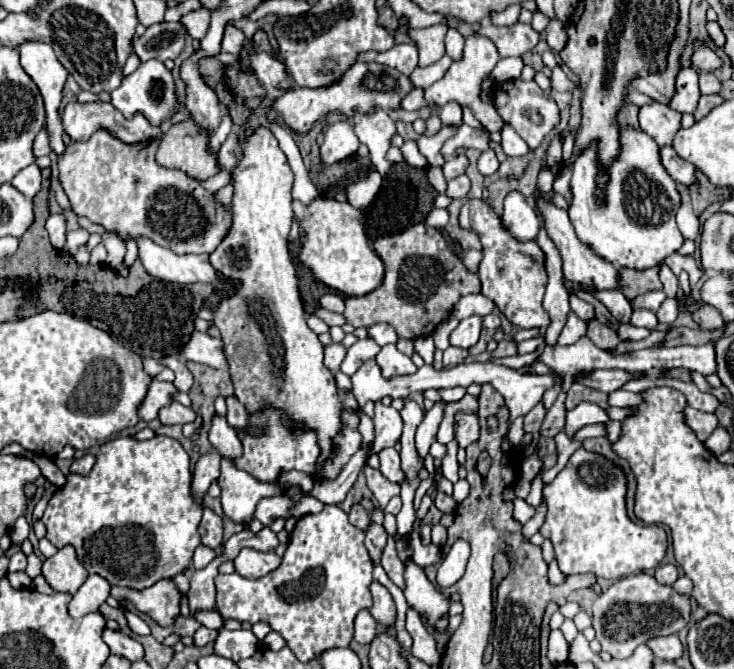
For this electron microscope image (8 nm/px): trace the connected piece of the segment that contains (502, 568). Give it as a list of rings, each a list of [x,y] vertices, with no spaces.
[[[504,552],[498,553],[495,558],[494,558],[494,564],[493,564],[493,569],[494,569],[494,578],[493,578],[493,588],[494,591],[492,591],[492,601],[496,601],[496,596],[497,596],[497,585],[499,582],[505,578],[509,571],[510,571],[510,563],[507,555]]]

